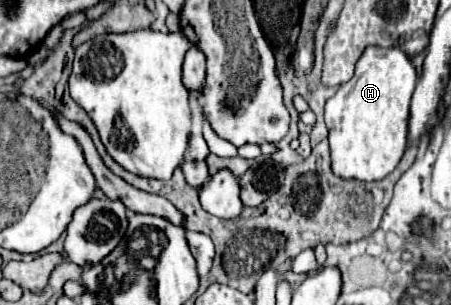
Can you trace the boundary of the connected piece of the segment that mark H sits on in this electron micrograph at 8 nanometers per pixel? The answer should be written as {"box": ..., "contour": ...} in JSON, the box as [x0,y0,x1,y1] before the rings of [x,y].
{"box":[324,46,416,182],"contour":[[[368,46],[362,58],[356,64],[356,72],[352,80],[342,84],[338,92],[326,102],[324,120],[328,126],[330,140],[330,156],[332,156],[332,172],[344,180],[362,180],[374,182],[386,178],[400,162],[406,150],[406,126],[408,126],[408,106],[416,86],[416,70],[410,58],[400,48],[380,48]]]}

